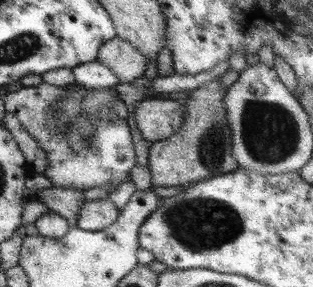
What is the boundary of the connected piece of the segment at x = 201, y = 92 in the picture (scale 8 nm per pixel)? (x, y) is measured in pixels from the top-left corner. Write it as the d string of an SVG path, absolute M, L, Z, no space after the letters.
M217 75L204 86L188 92L189 97L183 100L185 121L183 121L181 128L177 129L177 133L172 137L155 141L150 146L147 166L152 176L152 188L158 186L188 186L191 183L213 178L220 174L227 174L239 168L237 161L231 155L231 139L229 139L231 129L229 129L229 123L227 123L227 109L225 109L223 102L228 88L222 86L221 79L221 75Z

